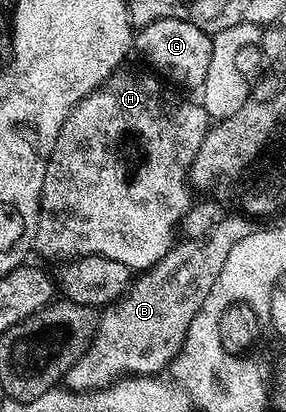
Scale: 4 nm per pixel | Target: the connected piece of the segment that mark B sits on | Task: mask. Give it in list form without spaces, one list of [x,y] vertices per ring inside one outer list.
[[[244,214],[236,215],[226,215],[225,220],[203,237],[185,238],[174,243],[172,250],[154,268],[142,271],[118,300],[105,305],[100,313],[93,341],[68,365],[70,368],[65,372],[64,384],[68,391],[95,392],[116,384],[122,378],[153,376],[161,374],[161,371],[164,373],[170,367],[174,358],[180,354],[192,318],[203,305],[203,298],[207,298],[211,286],[215,286],[215,278],[219,278],[219,270],[223,270],[223,265],[231,255],[231,249],[242,238],[247,238],[247,234],[255,231],[254,221],[250,217]]]

